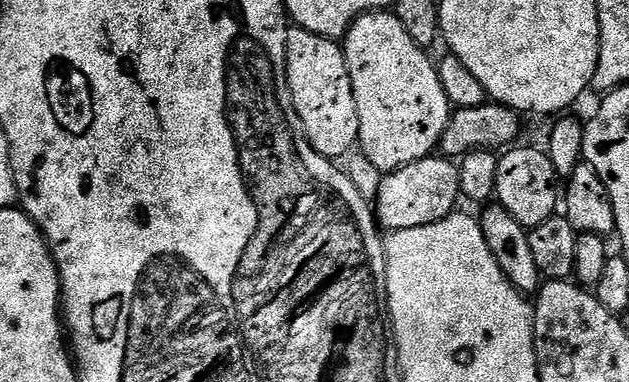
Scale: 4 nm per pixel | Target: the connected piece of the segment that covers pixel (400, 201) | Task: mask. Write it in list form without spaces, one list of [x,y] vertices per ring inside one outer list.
[[[445,157],[421,159],[412,165],[404,165],[400,169],[383,174],[378,183],[378,196],[372,199],[372,210],[375,220],[383,232],[416,229],[420,225],[432,225],[441,219],[455,214],[457,203],[460,203],[460,177],[458,163]]]

